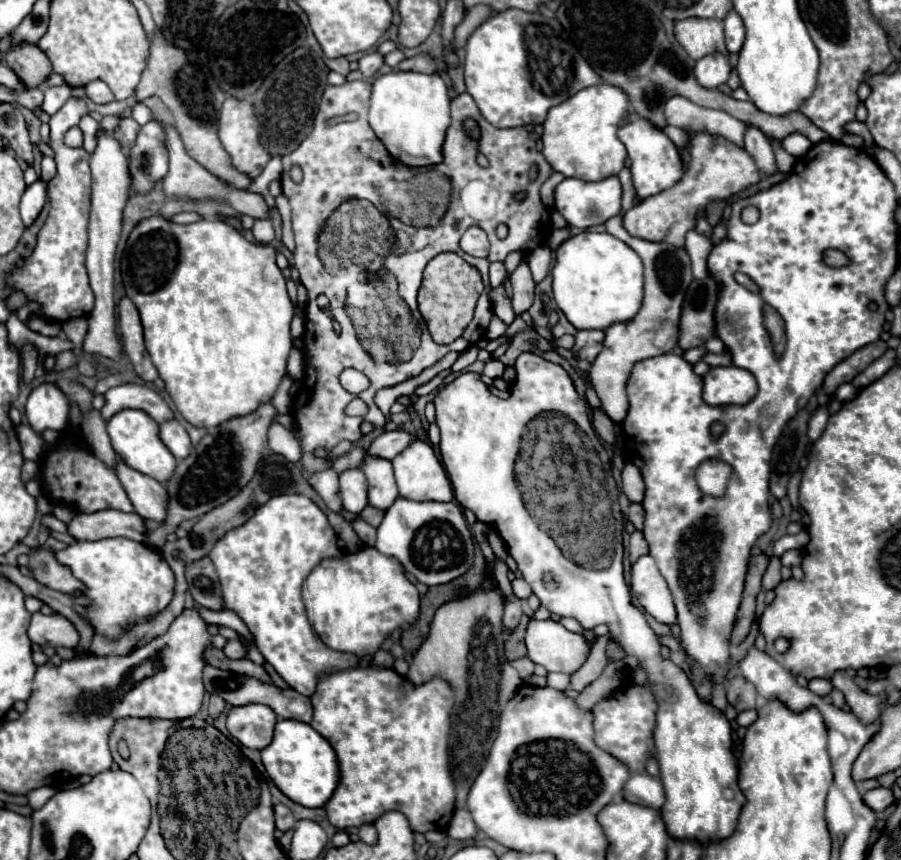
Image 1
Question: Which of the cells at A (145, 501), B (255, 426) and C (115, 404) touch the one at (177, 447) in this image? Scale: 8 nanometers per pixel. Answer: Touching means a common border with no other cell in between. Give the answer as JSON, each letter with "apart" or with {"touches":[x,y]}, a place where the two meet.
{"A":"apart","B":{"touches":[188,455]},"C":{"touches":[167,420]}}

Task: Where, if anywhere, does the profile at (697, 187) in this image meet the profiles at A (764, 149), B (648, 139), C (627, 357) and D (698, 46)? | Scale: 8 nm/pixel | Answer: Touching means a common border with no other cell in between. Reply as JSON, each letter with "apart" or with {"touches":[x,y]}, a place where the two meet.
{"A":{"touches":[753,159]},"B":{"touches":[663,188]},"C":{"touches":[643,238]},"D":"apart"}

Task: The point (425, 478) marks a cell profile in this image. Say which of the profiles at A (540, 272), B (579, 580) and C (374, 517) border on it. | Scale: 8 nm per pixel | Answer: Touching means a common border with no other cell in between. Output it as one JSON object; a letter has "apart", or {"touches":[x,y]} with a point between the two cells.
{"A":"apart","B":{"touches":[446,474]},"C":"apart"}

